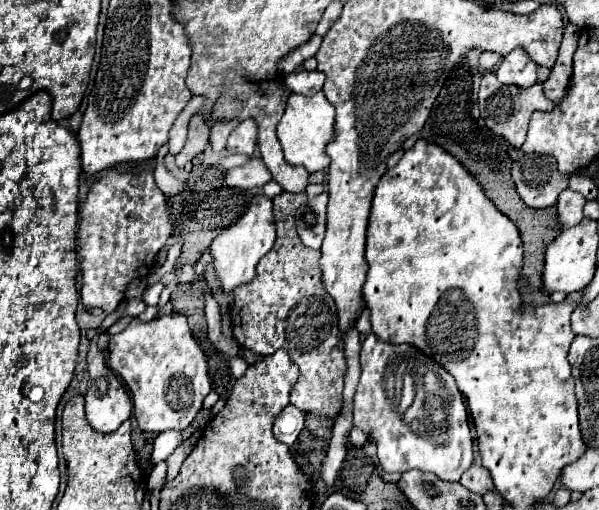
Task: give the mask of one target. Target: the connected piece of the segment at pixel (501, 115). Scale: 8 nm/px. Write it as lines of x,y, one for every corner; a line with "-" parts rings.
488,71
484,77
482,77
482,83
480,83
480,113
482,113
482,119
486,123
486,127
490,131
494,131
496,135
504,137
510,145
514,145
516,149
522,147
524,139
526,139
526,131
528,131
528,123
530,123
530,117
534,111
552,111
554,109
554,101
550,101
546,95
544,95
544,89
540,83
528,87
528,89
518,89
518,87
512,87
512,85
500,85
498,79
496,79
496,73

